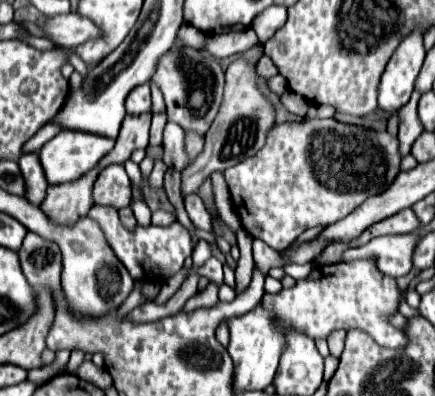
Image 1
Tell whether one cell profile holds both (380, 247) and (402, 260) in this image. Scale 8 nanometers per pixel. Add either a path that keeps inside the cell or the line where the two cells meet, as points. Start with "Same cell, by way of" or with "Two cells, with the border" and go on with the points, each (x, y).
Same cell, by way of (391, 250)

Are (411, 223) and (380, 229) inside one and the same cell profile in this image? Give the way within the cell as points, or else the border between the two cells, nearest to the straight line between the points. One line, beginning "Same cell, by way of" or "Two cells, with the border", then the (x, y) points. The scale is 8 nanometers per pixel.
Same cell, by way of (389, 230)

